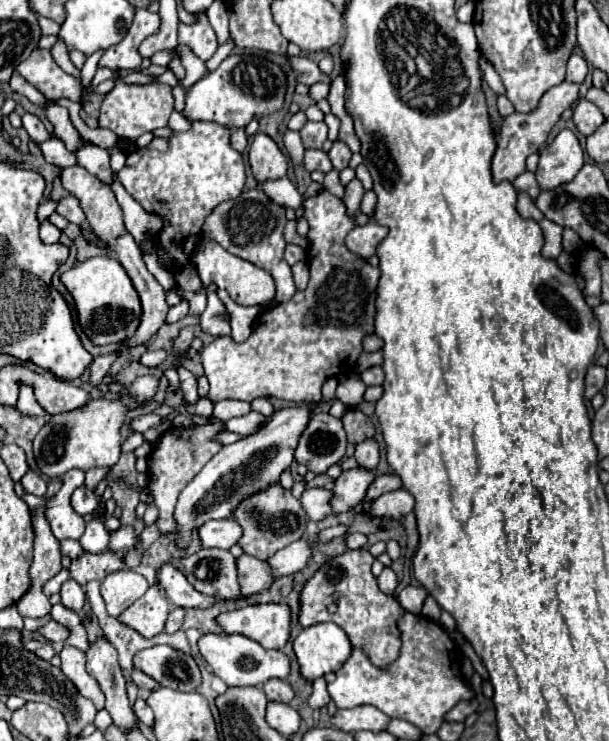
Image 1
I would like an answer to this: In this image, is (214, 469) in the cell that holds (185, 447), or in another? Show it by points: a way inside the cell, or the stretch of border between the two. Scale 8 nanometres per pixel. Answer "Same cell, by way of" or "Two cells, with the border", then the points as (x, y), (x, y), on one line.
Two cells, with the border (173, 534), (175, 527), (173, 512), (179, 494), (203, 469), (203, 466), (209, 462), (210, 457), (215, 456), (221, 450), (222, 445)

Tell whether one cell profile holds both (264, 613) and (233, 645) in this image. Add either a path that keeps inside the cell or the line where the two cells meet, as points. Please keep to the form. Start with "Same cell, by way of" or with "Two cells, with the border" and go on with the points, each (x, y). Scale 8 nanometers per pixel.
Two cells, with the border (222, 633), (226, 635), (243, 635), (258, 642), (263, 648), (283, 651)

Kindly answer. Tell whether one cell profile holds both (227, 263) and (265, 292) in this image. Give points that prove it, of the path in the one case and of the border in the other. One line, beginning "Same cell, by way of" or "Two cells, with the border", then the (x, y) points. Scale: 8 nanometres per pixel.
Same cell, by way of (239, 284)

